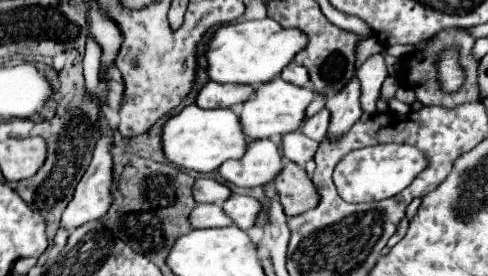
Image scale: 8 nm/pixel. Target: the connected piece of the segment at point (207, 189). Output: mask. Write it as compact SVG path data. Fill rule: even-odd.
M208 177L196 179L196 185L194 185L196 203L218 203L218 205L222 205L230 195L232 195L232 191L224 183L218 183L218 181L208 179Z

